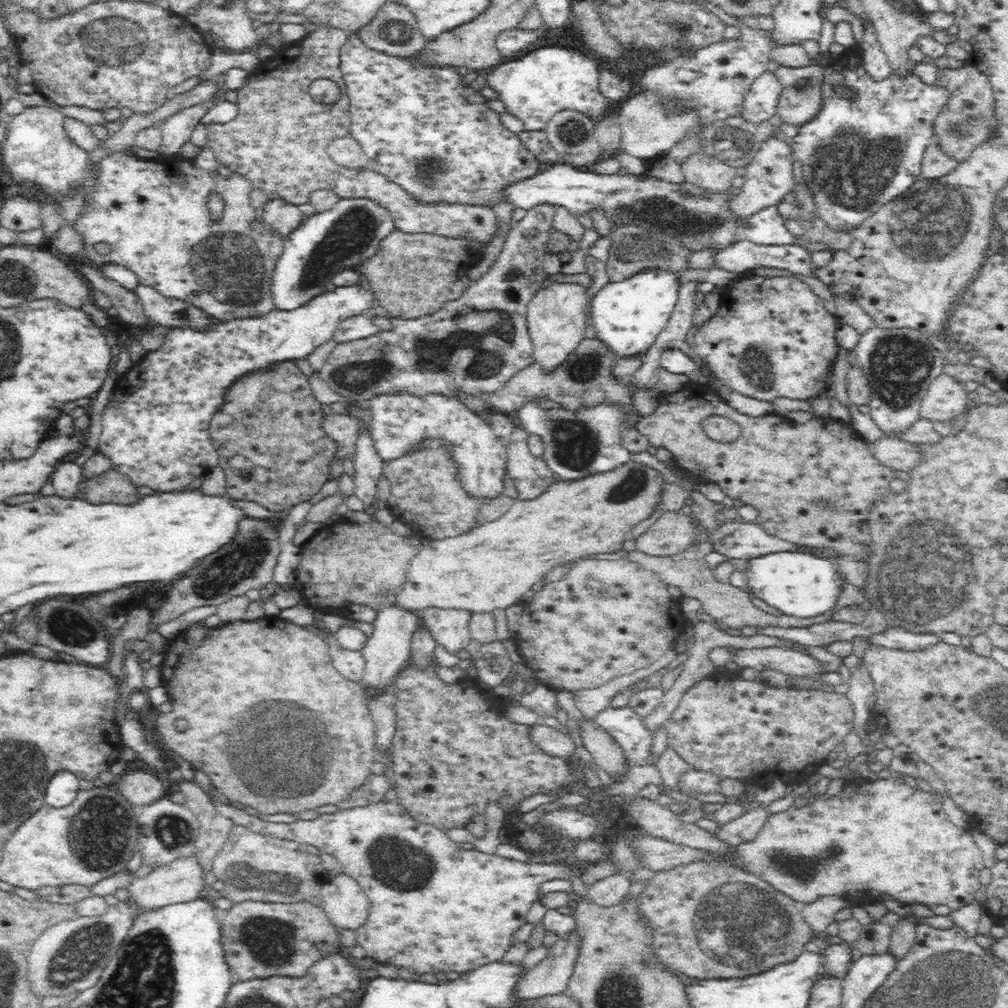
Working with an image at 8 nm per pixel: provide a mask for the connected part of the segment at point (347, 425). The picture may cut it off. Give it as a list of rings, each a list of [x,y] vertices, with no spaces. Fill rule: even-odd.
[[[347,414],[322,415],[321,430],[333,440],[337,448],[337,458],[342,461],[352,459],[360,427],[359,420]]]

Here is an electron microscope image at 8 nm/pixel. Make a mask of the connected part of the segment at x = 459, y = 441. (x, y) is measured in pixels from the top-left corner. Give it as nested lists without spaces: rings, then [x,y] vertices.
[[[394,392],[374,395],[368,405],[372,413],[372,437],[378,453],[385,461],[402,456],[408,449],[419,445],[419,440],[424,437],[440,437],[451,444],[454,459],[460,463],[460,474],[457,479],[462,488],[474,498],[494,498],[503,492],[504,476],[506,476],[507,446],[511,434],[516,426],[512,415],[504,415],[499,411],[488,411],[488,422],[466,407],[456,396],[441,394],[426,394],[418,397],[408,392]]]

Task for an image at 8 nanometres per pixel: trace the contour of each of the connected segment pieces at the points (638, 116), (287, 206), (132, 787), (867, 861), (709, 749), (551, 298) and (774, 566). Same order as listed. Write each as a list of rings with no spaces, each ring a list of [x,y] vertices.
[[[640,92],[634,98],[626,98],[617,104],[617,110],[621,127],[618,152],[630,154],[642,160],[667,152],[697,123],[696,116],[688,112],[680,112],[680,116],[666,117],[660,101],[648,92]]]
[[[269,199],[260,216],[266,224],[276,230],[282,240],[289,232],[298,228],[306,217],[299,205],[289,203],[286,199]]]
[[[130,768],[118,780],[120,792],[138,809],[139,806],[150,804],[167,795],[164,784],[156,774],[152,774],[152,770],[148,772],[144,768]]]
[[[894,776],[888,779],[869,781],[855,787],[844,785],[840,790],[840,796],[836,794],[834,798],[822,798],[800,808],[791,806],[787,810],[772,814],[766,822],[766,826],[758,832],[758,836],[752,842],[744,842],[744,844],[736,846],[736,856],[734,857],[736,857],[734,861],[741,864],[741,869],[762,877],[766,882],[776,887],[776,890],[780,893],[788,895],[801,904],[814,902],[823,896],[846,896],[850,898],[854,895],[862,897],[862,894],[874,893],[881,897],[891,896],[907,905],[915,902],[926,904],[928,907],[944,905],[948,906],[951,911],[955,911],[961,906],[971,903],[976,896],[976,892],[983,888],[980,882],[981,870],[984,868],[981,850],[975,845],[968,829],[956,826],[948,818],[940,803],[936,789],[922,788],[913,782]]]
[[[702,679],[694,683],[679,700],[672,717],[663,725],[668,733],[668,742],[672,748],[682,756],[685,761],[692,767],[703,769],[704,771],[714,771],[722,778],[733,778],[738,780],[745,780],[750,782],[750,772],[762,772],[764,776],[768,774],[768,770],[774,772],[774,768],[778,772],[797,772],[796,778],[800,776],[800,770],[803,775],[812,773],[816,764],[834,750],[834,746],[842,744],[844,737],[852,730],[852,723],[854,722],[853,706],[848,694],[838,692],[827,692],[820,689],[784,689],[768,685],[766,682],[756,682],[755,680],[736,679],[736,680],[710,680]]]
[[[554,281],[547,288],[538,287],[538,292],[527,304],[526,326],[533,346],[530,359],[542,372],[550,375],[560,368],[584,338],[583,330],[590,324],[590,300],[586,291],[582,284]]]
[[[776,552],[752,557],[743,572],[752,596],[794,618],[812,618],[835,608],[846,581],[839,576],[841,574],[832,562],[800,552]]]

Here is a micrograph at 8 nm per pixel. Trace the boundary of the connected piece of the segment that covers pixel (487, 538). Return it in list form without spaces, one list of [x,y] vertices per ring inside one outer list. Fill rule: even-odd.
[[[628,461],[604,476],[588,476],[578,482],[555,481],[544,494],[534,500],[514,500],[510,509],[497,520],[480,524],[459,536],[429,540],[409,563],[404,584],[400,584],[400,588],[392,588],[392,592],[386,594],[388,600],[380,600],[380,610],[400,608],[400,611],[410,612],[420,619],[422,612],[428,608],[464,610],[470,616],[482,612],[490,614],[496,608],[510,608],[513,604],[520,603],[523,595],[536,589],[556,564],[566,566],[586,554],[620,550],[624,534],[630,530],[628,526],[635,526],[649,518],[656,505],[660,505],[661,484],[664,482],[660,472],[636,461]]]

